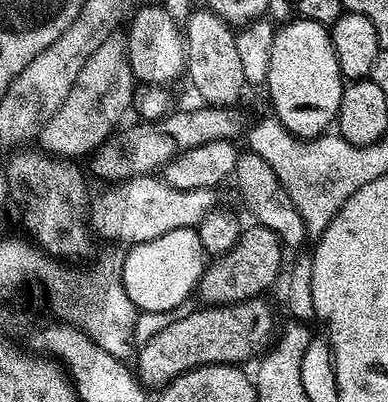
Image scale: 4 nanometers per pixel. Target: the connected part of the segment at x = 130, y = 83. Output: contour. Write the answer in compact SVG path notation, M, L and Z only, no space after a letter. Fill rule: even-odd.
M115 28L108 33L107 38L101 40L101 44L94 50L90 56L85 60L85 64L81 68L79 72L77 72L77 78L75 83L71 88L69 88L69 94L65 96L65 100L61 104L59 108L57 108L57 112L53 115L48 122L43 124L43 129L39 131L37 135L38 142L40 141L44 146L42 146L49 154L53 156L58 156L63 160L72 160L71 158L75 158L78 154L84 154L84 156L90 155L92 152L99 149L100 146L103 145L104 142L107 141L108 138L111 137L113 131L120 125L119 121L123 118L123 113L126 112L127 109L132 109L132 93L137 84L137 79L134 74L131 72L131 59L127 56L127 36L126 33L122 29Z

